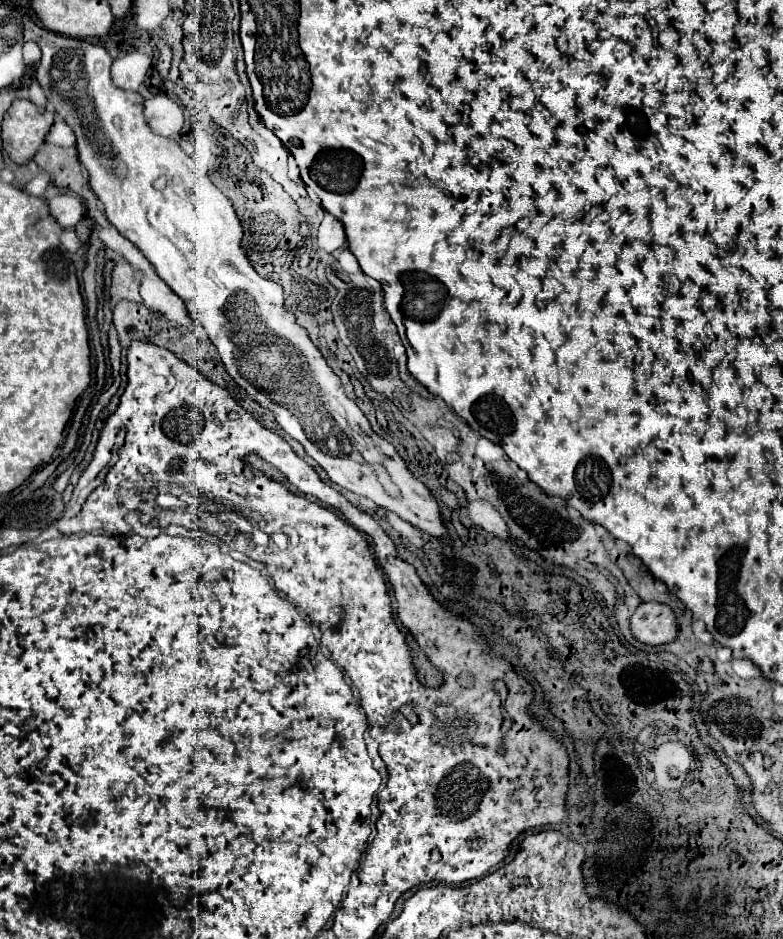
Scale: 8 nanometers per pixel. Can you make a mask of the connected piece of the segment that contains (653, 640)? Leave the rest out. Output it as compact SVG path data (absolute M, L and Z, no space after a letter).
M641 603L631 617L631 633L645 645L663 645L677 637L673 609L663 603Z

